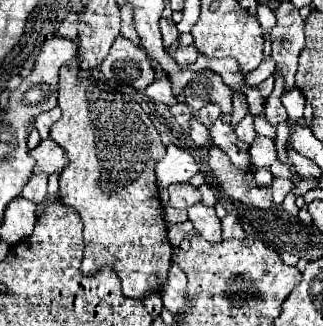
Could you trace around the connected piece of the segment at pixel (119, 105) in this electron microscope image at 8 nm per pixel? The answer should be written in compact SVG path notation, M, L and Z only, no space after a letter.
M79 61L65 63L59 75L59 107L63 117L53 123L51 139L69 155L67 169L61 171L59 197L67 207L73 207L85 225L85 255L81 271L91 275L103 265L111 265L123 283L123 295L143 299L159 291L167 281L173 247L167 239L167 225L163 221L163 205L159 201L159 187L155 183L155 165L165 155L161 137L139 105L139 91L125 83L107 83L95 79L79 79Z

